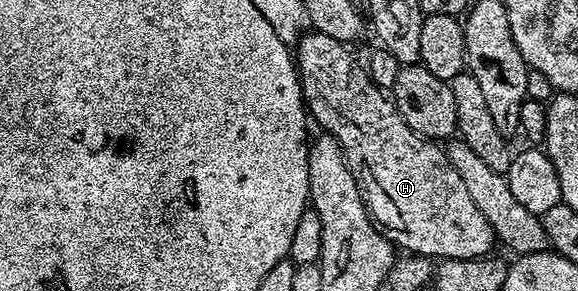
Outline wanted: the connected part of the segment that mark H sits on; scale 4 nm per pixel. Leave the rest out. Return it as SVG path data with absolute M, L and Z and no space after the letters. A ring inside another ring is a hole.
M307 30L297 41L293 59L299 69L299 85L310 119L314 123L316 120L326 135L337 138L372 220L396 249L416 256L439 260L478 260L488 255L491 247L497 244L495 231L489 226L485 214L477 210L477 202L473 202L457 170L453 170L446 151L426 136L418 136L409 130L395 109L394 99L371 81L366 67L355 61L351 50L348 45L340 44L337 38L329 38L329 34Z

